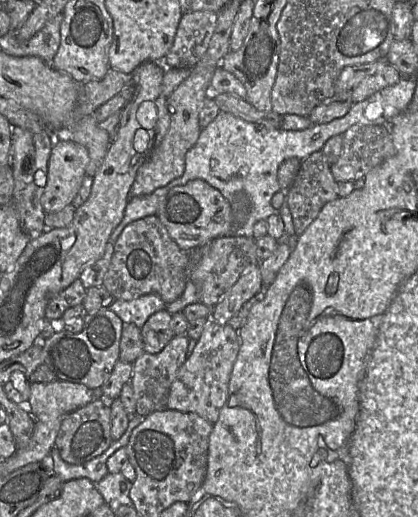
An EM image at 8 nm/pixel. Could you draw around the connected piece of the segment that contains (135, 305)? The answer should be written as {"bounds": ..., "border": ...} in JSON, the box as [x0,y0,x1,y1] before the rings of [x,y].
{"bounds":[108,294,166,328],"border":[[[147,294],[130,301],[115,299],[108,309],[124,324],[133,323],[142,328],[152,314],[165,310],[166,305],[159,295]]]}

